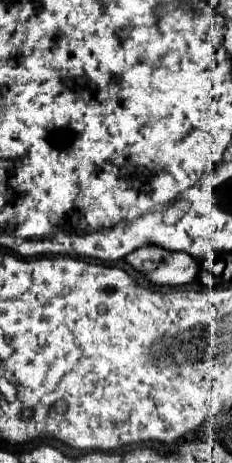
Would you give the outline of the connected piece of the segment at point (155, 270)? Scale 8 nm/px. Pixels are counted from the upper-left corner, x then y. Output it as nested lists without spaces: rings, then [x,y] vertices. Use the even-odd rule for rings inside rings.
[[[147,245],[141,249],[135,249],[125,257],[125,261],[145,275],[145,279],[151,285],[159,287],[177,287],[177,285],[187,285],[197,277],[199,263],[179,251],[165,251],[157,245]]]

